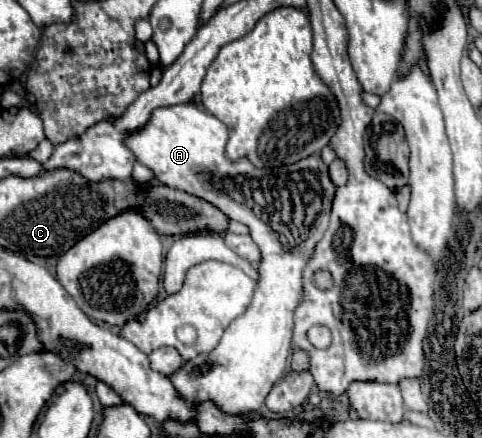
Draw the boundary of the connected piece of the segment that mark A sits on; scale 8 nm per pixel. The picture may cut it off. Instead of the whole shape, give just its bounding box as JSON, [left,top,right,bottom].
[127,103,337,415]

